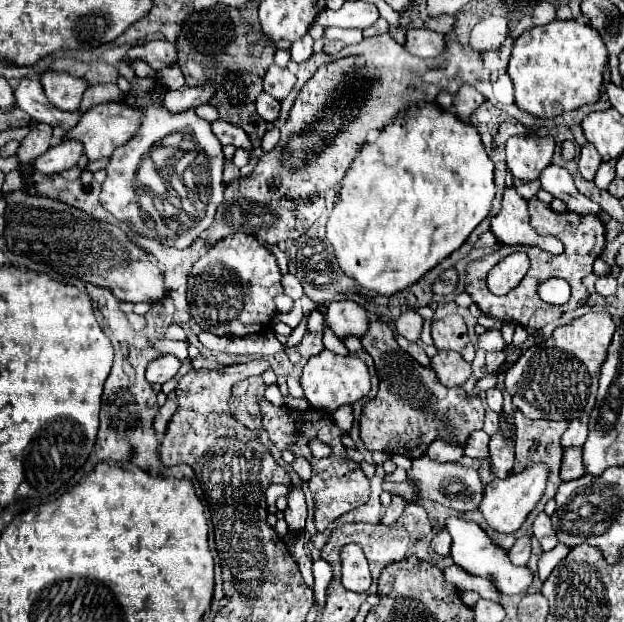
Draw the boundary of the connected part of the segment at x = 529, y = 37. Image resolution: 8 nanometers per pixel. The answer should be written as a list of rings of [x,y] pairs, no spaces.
[[[554,19],[546,25],[532,27],[524,31],[518,39],[514,39],[512,55],[508,63],[508,75],[516,91],[516,105],[522,111],[528,111],[536,117],[556,117],[556,115],[562,115],[564,111],[572,111],[582,105],[596,103],[600,97],[604,65],[606,65],[606,45],[598,35],[598,31],[594,31],[594,27],[582,25],[574,19],[570,21]]]

